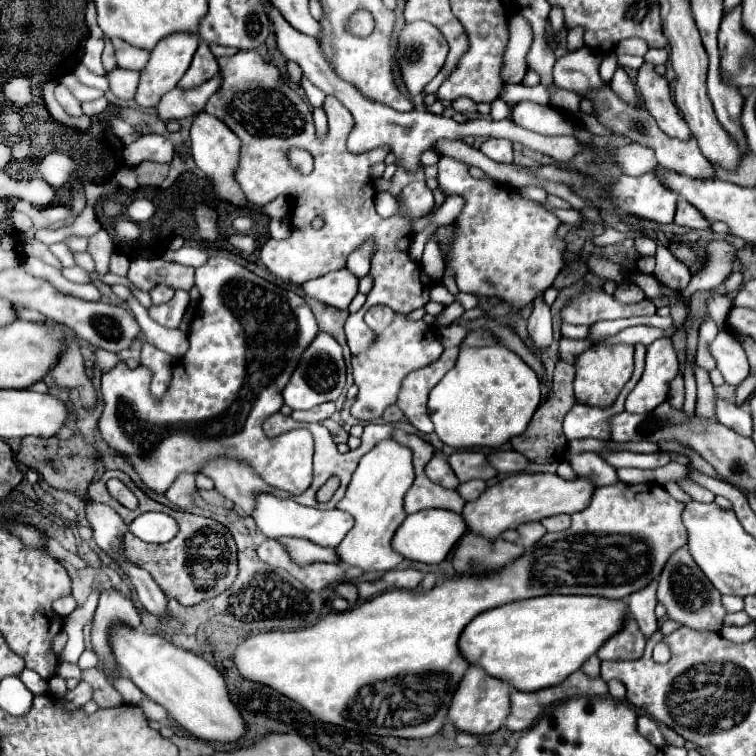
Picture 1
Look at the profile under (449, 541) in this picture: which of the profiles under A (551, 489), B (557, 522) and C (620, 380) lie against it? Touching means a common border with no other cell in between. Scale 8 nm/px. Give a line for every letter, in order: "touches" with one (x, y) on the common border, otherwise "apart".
A: touches (465, 520)
B: apart
C: apart

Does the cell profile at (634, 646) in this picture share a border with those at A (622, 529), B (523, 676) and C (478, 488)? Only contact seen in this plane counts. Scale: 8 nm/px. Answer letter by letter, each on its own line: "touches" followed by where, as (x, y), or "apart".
A: apart
B: touches (615, 633)
C: apart

